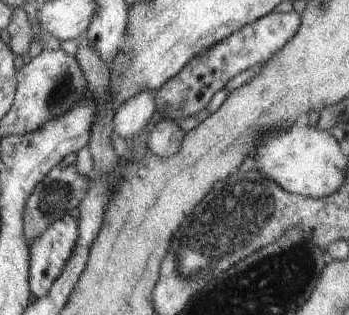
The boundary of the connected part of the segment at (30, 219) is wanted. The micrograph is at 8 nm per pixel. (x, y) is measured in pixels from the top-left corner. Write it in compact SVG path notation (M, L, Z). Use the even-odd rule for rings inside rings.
M75 164L67 167L57 165L51 169L51 172L45 178L39 181L39 184L27 199L24 208L24 235L29 248L32 240L37 238L37 235L40 235L51 223L59 220L59 217L69 214L73 208L80 205L82 198L88 192L89 186L89 176L81 174Z

